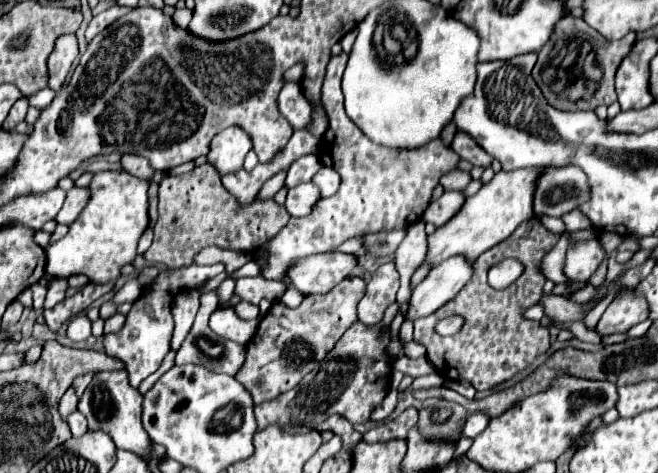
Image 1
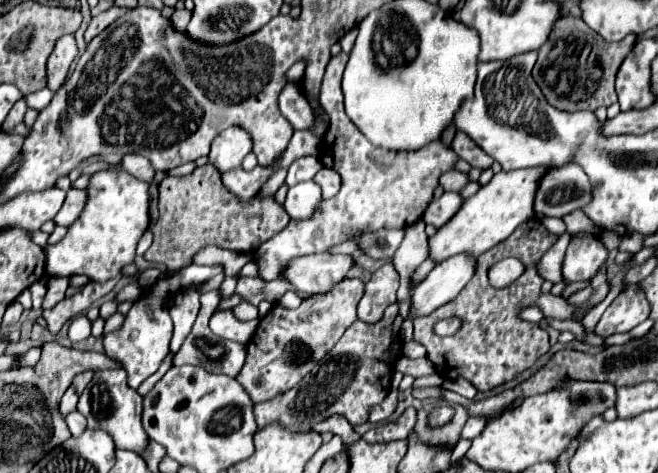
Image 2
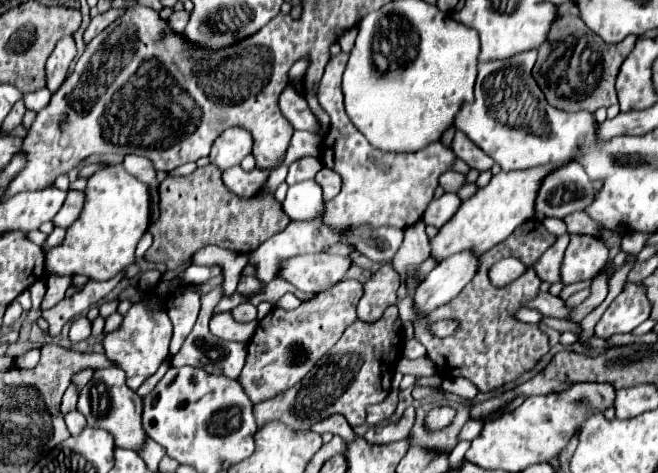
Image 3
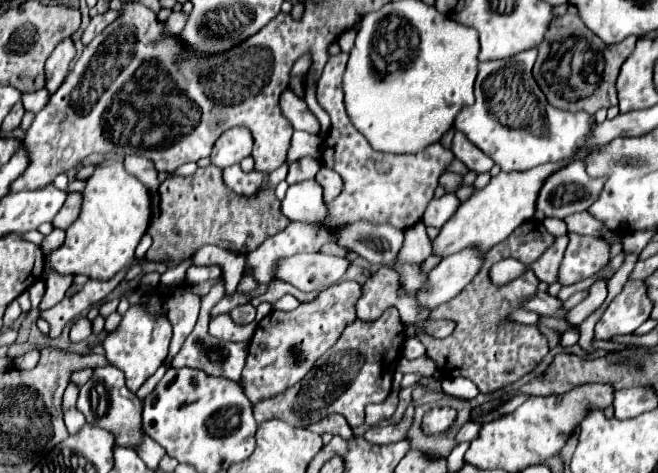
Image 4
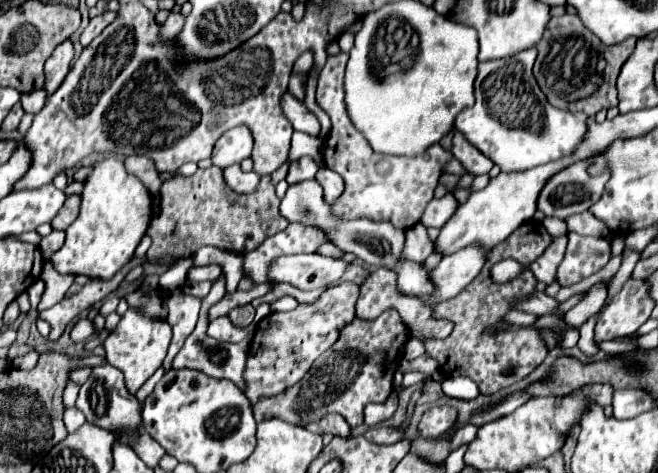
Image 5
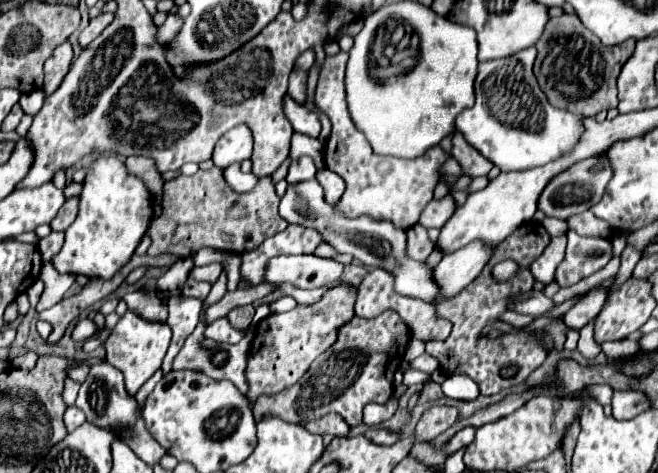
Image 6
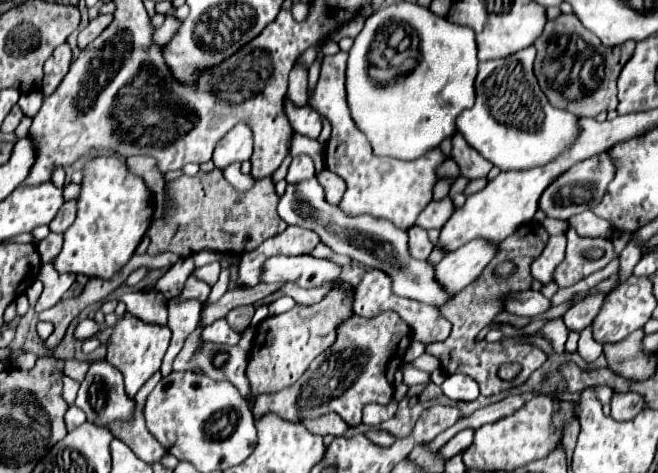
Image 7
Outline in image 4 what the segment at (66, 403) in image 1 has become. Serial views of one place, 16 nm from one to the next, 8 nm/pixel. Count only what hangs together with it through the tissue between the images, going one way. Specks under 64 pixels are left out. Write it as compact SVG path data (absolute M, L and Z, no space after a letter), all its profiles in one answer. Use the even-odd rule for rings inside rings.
M70 382L64 390L64 410L76 406L76 396L78 396L78 386L74 382Z

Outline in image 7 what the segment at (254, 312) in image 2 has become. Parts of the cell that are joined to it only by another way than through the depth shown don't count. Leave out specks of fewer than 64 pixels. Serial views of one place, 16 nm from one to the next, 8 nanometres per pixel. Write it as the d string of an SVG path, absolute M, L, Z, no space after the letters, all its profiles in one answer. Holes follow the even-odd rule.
M238 306L226 314L228 322L232 324L232 328L236 328L236 332L248 328L252 316L254 316L254 306Z

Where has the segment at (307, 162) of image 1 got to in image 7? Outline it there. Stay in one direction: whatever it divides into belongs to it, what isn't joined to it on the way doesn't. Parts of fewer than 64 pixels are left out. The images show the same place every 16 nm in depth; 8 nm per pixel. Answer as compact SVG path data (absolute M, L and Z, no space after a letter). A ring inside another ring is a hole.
M294 156L288 174L286 174L286 182L294 184L300 180L308 180L314 178L314 162L310 156Z

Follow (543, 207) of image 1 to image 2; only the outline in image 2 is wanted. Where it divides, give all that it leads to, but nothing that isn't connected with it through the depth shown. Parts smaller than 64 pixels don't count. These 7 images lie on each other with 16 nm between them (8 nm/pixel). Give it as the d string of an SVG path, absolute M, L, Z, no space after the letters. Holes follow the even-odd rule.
M566 164L550 170L536 192L534 210L544 216L562 218L590 204L594 184L580 164Z

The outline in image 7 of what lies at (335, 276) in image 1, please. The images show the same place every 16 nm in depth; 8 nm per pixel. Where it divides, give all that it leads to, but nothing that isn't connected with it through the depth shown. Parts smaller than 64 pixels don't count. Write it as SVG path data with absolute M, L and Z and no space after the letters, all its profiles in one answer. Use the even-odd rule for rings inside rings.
M308 254L272 256L262 268L260 282L294 282L302 288L316 288L324 284L334 284L338 276L340 266L328 260L312 258Z

